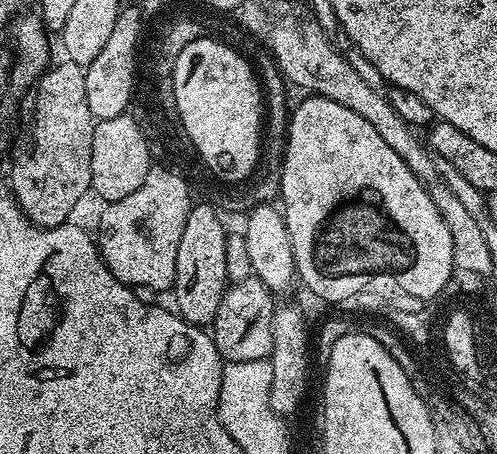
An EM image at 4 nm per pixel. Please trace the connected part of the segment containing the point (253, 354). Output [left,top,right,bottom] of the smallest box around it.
[211,278,275,362]

